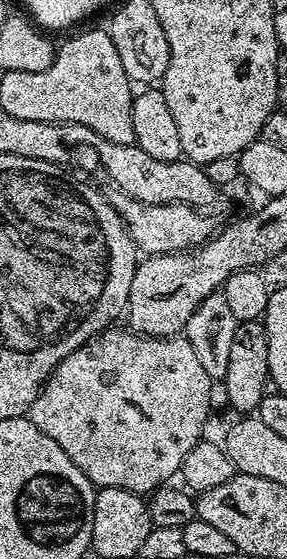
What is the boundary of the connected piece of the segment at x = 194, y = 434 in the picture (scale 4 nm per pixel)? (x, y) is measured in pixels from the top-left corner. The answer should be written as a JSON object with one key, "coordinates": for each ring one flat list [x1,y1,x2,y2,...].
{"coordinates":[[109,327,103,333,97,333,82,347,78,347,78,351,66,355,66,359,62,359,62,363,58,363,58,367,48,376,47,383,40,390,38,399,34,399,30,419,34,423,34,427,38,427,38,431,50,435,50,439,54,439,54,443,58,443,58,447,62,447,62,451,66,451,66,455,70,455,74,467,82,470,92,480,93,485,118,487,131,493,147,495,152,490,160,488,161,485,169,484,179,474,180,465,186,459,186,455,190,455,190,451,205,436,204,424,207,423,208,412,212,409,214,381,213,378,206,375,206,367,202,367,198,354,194,352,194,347,189,343,187,336,146,337,128,327,116,328]]}

